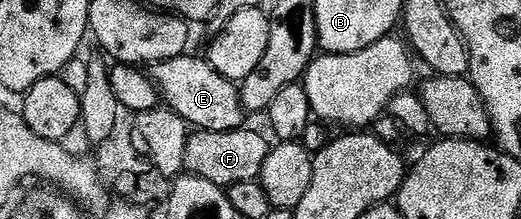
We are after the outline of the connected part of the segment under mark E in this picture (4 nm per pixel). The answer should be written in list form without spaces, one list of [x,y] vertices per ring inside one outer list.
[[[185,54],[173,60],[159,60],[158,63],[151,65],[150,79],[156,86],[159,99],[176,112],[188,126],[201,132],[229,132],[235,128],[245,127],[246,113],[240,100],[237,81],[228,80],[222,74],[218,74],[218,70],[214,70],[214,66],[208,63],[203,55],[192,55]]]

